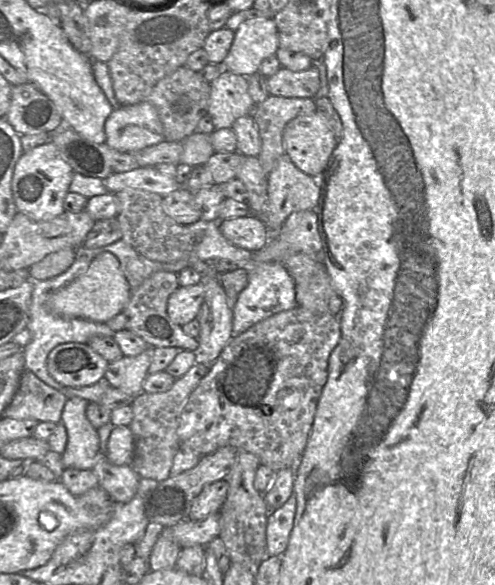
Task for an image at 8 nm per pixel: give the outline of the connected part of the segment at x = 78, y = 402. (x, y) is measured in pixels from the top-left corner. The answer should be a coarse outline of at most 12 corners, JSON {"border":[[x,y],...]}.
{"border":[[68,397],[61,415],[65,469],[92,469],[102,455],[90,402]]}

